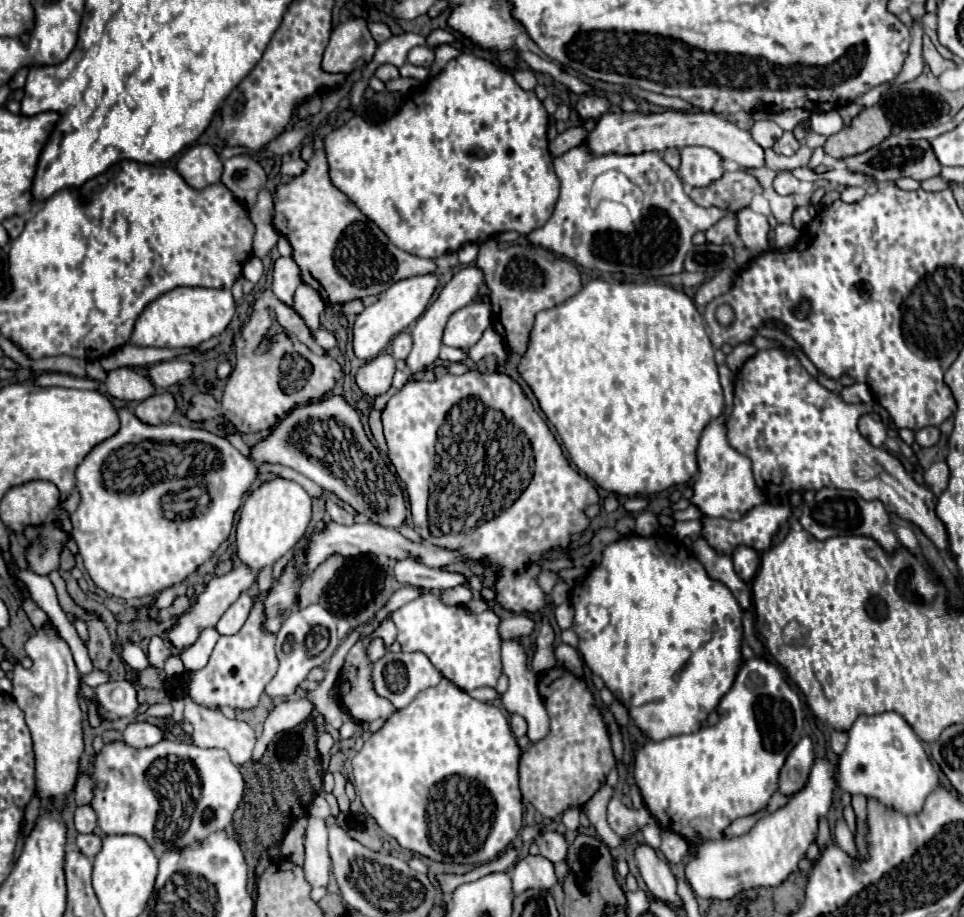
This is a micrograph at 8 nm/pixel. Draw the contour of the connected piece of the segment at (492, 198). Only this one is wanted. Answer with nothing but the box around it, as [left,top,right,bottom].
[325,54,559,258]

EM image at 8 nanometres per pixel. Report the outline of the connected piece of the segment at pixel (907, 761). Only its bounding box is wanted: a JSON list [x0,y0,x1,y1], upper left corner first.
[837,712,937,814]

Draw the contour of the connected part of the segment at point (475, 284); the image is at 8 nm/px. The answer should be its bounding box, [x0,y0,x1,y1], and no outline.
[405,266,485,374]

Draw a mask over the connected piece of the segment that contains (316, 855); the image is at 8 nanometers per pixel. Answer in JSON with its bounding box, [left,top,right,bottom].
[305,818,331,886]

